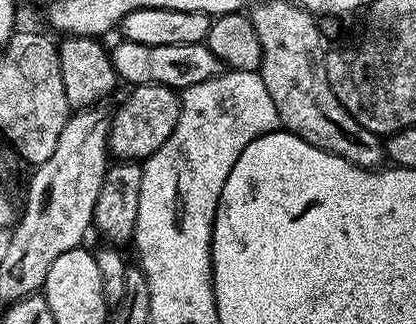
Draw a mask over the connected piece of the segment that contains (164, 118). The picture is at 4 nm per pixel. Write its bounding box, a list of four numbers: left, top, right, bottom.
[108,85,180,162]

